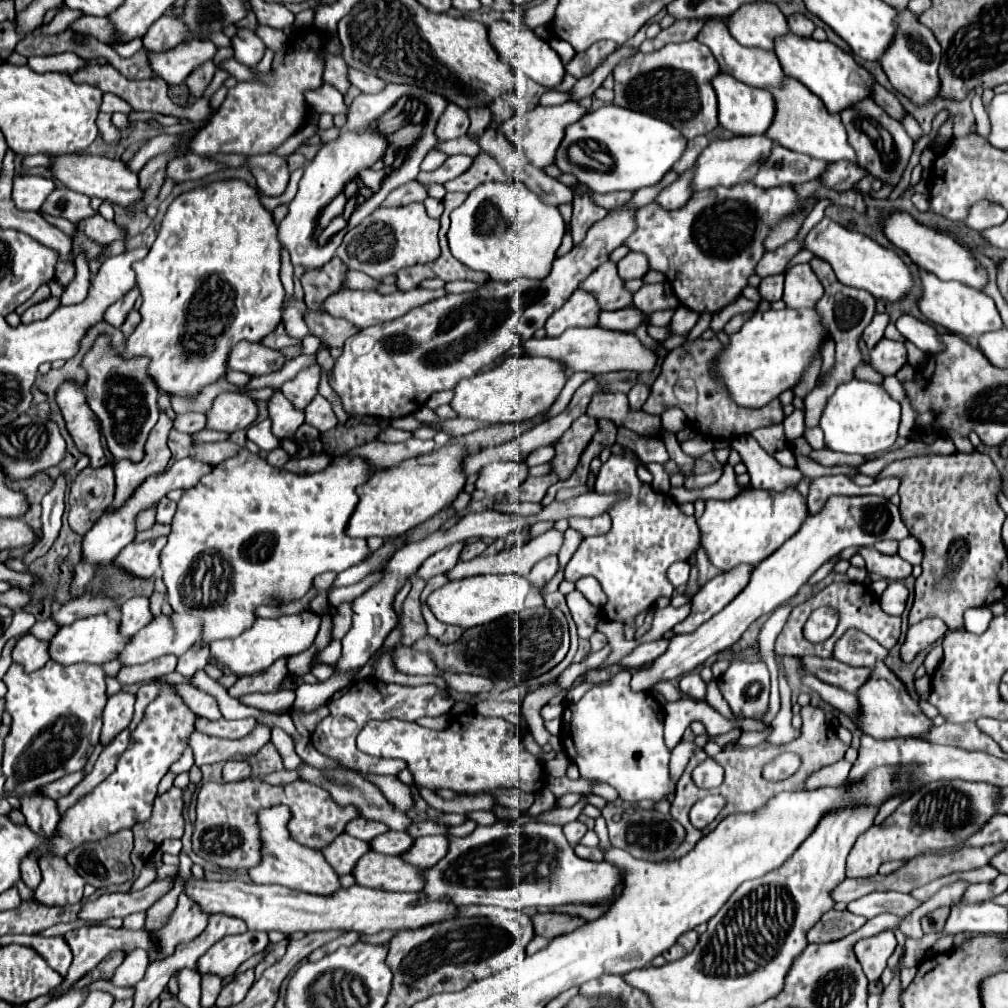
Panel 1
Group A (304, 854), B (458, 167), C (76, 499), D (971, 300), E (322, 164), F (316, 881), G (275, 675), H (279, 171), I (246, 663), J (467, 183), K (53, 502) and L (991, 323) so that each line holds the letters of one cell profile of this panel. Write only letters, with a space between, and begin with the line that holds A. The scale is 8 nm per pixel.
A F
B
C
D L
E
G
H
I
J
K

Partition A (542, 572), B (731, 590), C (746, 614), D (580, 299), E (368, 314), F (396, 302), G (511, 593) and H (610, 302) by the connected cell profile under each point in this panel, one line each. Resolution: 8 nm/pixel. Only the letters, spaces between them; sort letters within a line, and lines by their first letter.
A
B
C
D
E F
G
H

